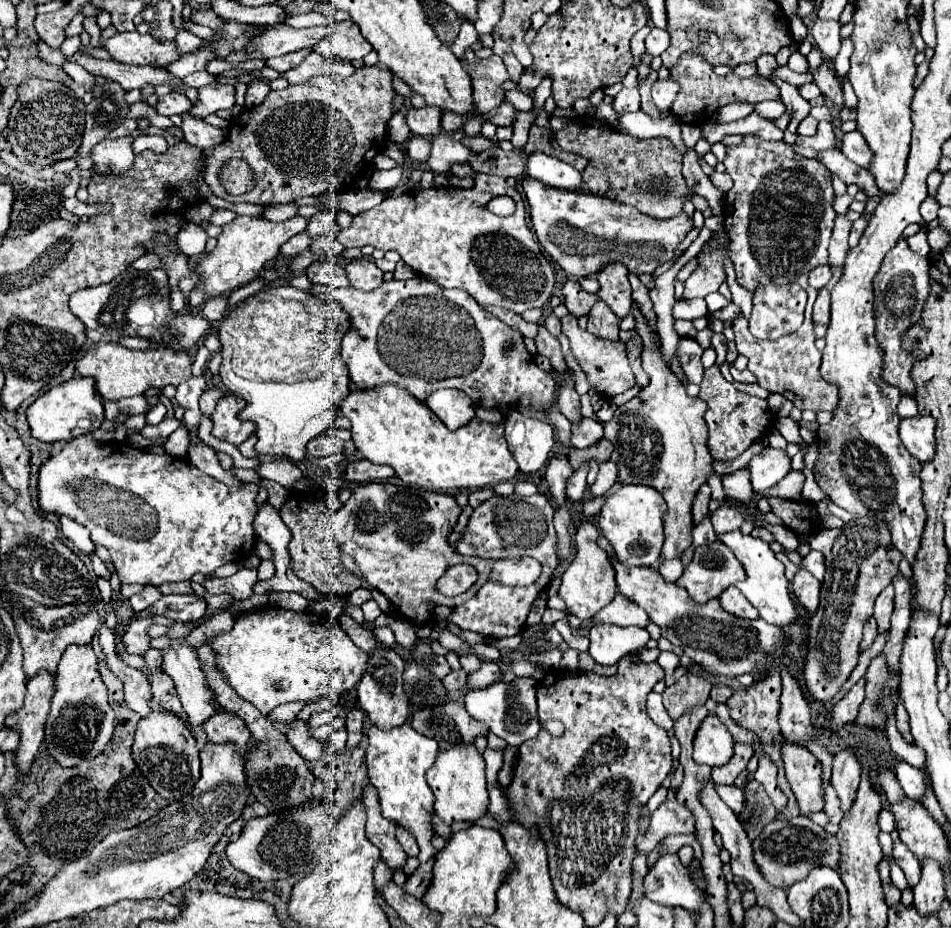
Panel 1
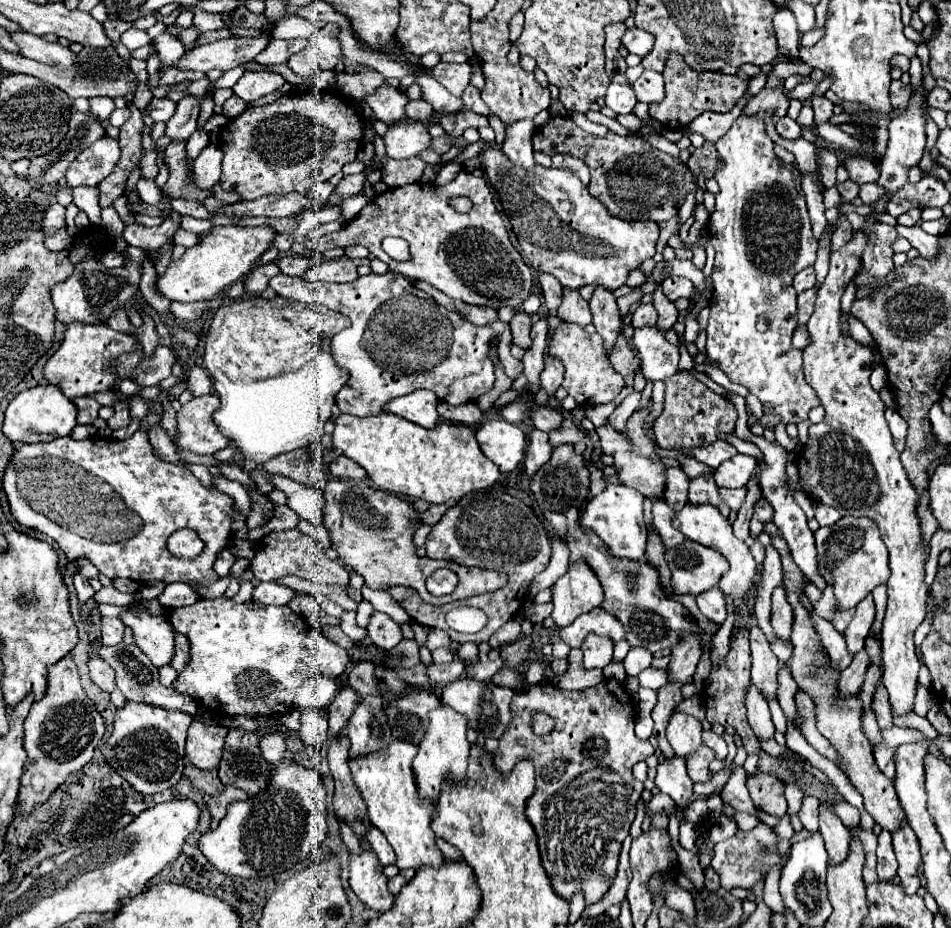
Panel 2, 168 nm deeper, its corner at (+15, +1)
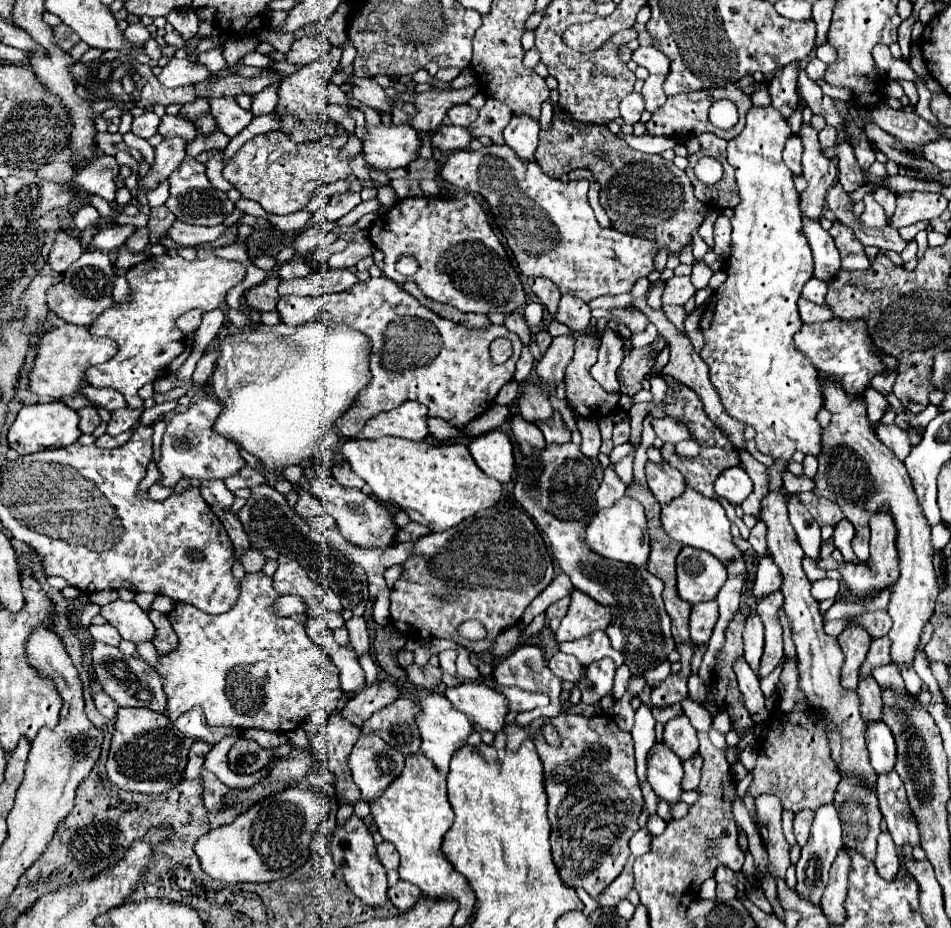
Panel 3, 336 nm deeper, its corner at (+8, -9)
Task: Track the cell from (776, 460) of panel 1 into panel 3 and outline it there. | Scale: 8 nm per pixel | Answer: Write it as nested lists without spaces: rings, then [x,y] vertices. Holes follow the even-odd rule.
[[[741,465],[723,471],[715,481],[717,497],[727,499],[731,505],[743,503],[751,491],[753,491],[753,481],[749,479],[749,475]]]

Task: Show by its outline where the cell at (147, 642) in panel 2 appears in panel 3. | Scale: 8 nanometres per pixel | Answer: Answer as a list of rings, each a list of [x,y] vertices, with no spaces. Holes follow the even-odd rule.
[[[113,601],[109,605],[101,607],[101,617],[109,625],[113,625],[123,639],[129,639],[133,643],[137,641],[153,641],[155,627],[147,617],[147,611],[143,611],[135,601]]]

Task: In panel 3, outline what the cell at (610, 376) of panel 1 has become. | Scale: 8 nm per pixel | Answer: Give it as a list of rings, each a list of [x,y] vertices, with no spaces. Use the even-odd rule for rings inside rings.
[[[577,337],[575,355],[565,371],[569,407],[583,417],[611,415],[619,403],[619,393],[607,393],[589,373],[595,365],[597,351],[597,337]]]

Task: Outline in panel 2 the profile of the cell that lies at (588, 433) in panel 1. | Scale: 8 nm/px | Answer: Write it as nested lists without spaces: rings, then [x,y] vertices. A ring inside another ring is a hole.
[[[534,407],[532,413],[530,413],[530,419],[532,419],[534,427],[544,431],[544,433],[560,429],[562,421],[564,421],[564,417],[552,407]]]

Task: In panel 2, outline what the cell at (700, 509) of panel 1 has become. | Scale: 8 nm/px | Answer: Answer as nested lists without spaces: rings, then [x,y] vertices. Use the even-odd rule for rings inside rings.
[[[674,467],[666,469],[664,499],[674,511],[680,511],[688,503],[688,485],[690,479],[682,469],[674,469]]]

